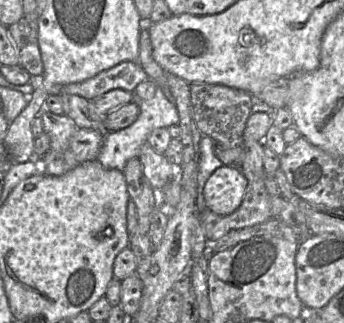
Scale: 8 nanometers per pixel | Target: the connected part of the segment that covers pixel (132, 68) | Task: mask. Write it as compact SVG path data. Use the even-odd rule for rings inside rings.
M124 61L83 82L64 85L60 89L60 95L73 94L93 100L113 89L134 92L136 86L146 80L150 78L139 63Z

